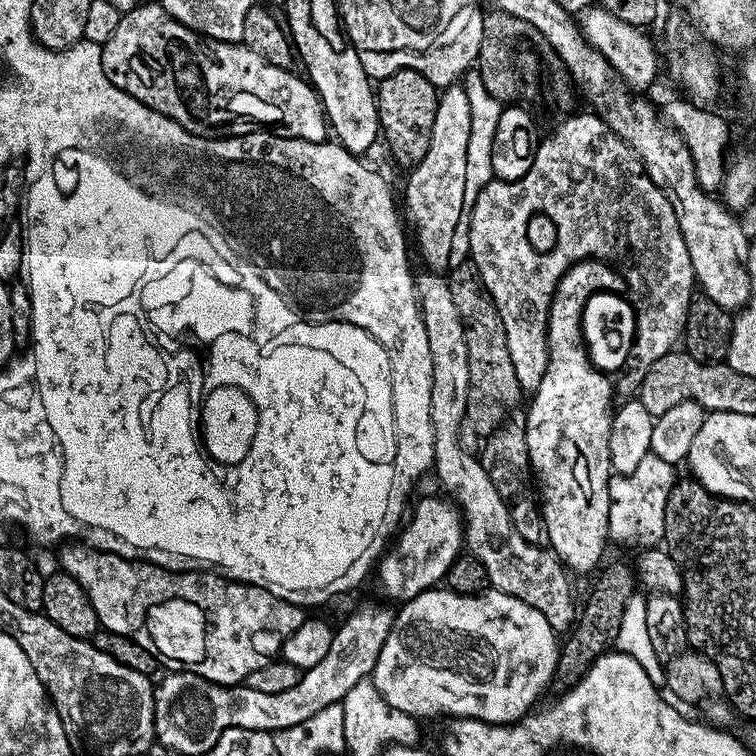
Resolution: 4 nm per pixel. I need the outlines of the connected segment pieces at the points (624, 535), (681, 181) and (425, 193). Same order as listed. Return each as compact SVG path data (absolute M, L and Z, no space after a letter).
M651 452L638 462L630 475L615 473L608 480L610 495L609 539L637 548L657 547L664 539L665 508L669 492L676 484L678 474L672 465Z
M632 98L623 106L623 111L617 115L616 120L620 128L624 128L624 139L636 151L640 161L644 163L644 171L648 173L653 182L668 195L669 202L674 206L678 226L682 230L682 238L686 242L686 250L690 254L692 269L696 275L695 283L703 295L709 296L722 310L735 313L744 307L750 298L750 274L748 273L748 246L750 237L744 233L739 224L737 213L731 208L725 208L723 203L713 193L706 192L700 184L698 175L698 160L693 149L684 143L683 136L673 130L644 100Z
M463 83L449 84L439 93L438 110L434 114L434 130L430 133L430 150L426 150L426 158L418 162L407 173L408 185L404 188L404 202L408 206L406 220L416 231L414 248L420 251L422 259L428 263L431 271L443 273L449 267L448 259L452 256L452 243L456 240L456 231L461 231L462 221L466 216L464 195L466 194L466 146L470 146L470 98L466 94Z

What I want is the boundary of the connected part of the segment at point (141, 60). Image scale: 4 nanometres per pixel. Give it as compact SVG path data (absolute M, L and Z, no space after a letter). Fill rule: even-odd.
M158 2L152 4L137 3L136 7L121 15L118 22L118 30L114 30L114 34L110 34L110 38L102 45L100 54L102 58L102 66L106 78L110 78L110 82L114 86L118 86L118 90L122 90L126 94L130 94L134 98L138 98L138 102L153 108L158 114L168 117L174 123L178 124L186 133L191 134L211 134L213 137L226 136L244 136L248 132L259 132L261 130L271 132L274 136L289 136L295 140L305 140L306 142L325 143L330 136L330 125L328 117L324 115L324 104L320 100L320 95L312 87L311 83L303 75L295 76L295 71L287 68L279 68L278 66L270 66L270 62L266 62L262 58L258 58L258 54L254 54L254 50L250 50L243 42L239 44L227 44L221 40L207 40L205 37L192 32L186 26L182 26L182 22L178 22L172 17L167 10Z

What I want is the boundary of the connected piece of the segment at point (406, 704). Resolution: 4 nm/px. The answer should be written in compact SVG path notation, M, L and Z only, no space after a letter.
M447 586L427 588L413 600L403 601L398 611L392 617L392 629L386 634L386 642L382 642L382 652L378 654L378 662L371 674L371 681L390 706L395 710L404 711L406 715L415 718L422 716L436 716L441 712L444 718L463 718L466 720L481 720L487 724L515 724L521 718L533 711L536 699L553 683L556 674L556 663L559 661L561 645L558 643L558 633L546 622L546 618L534 609L505 592L485 590L474 596L459 596Z

